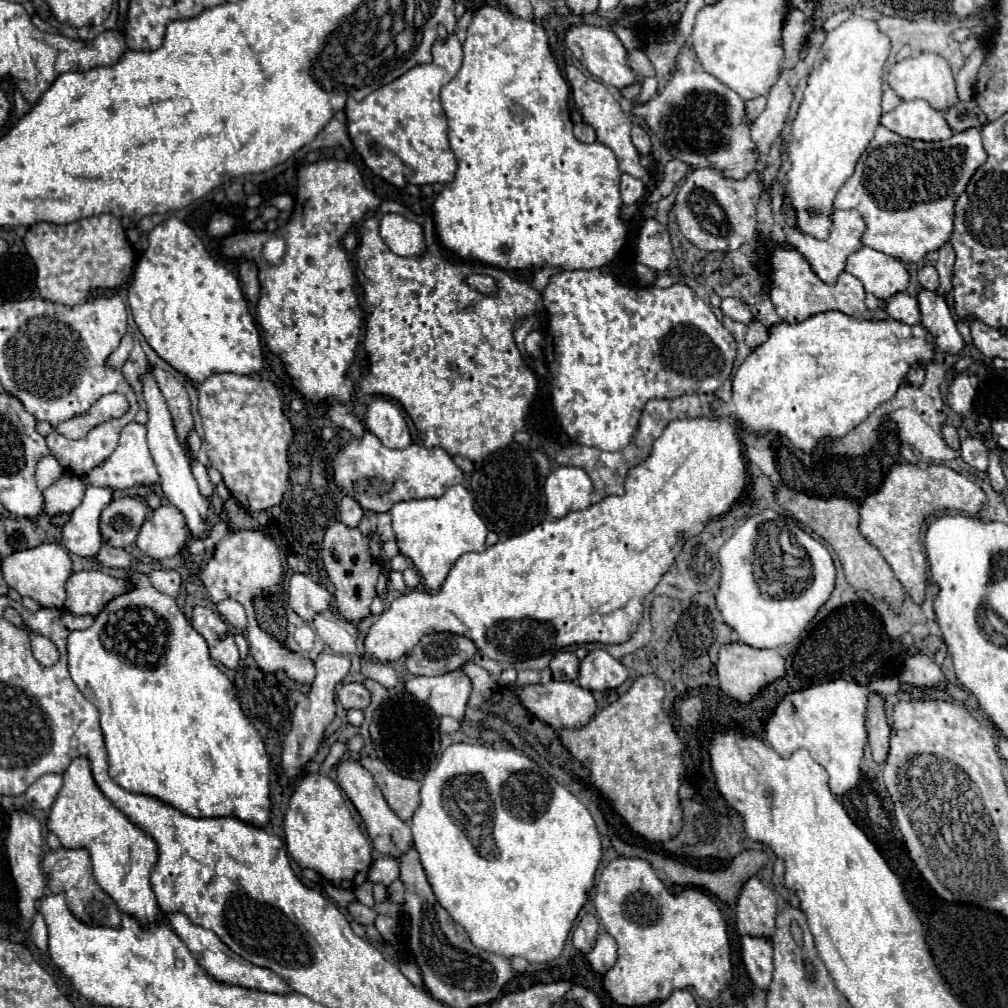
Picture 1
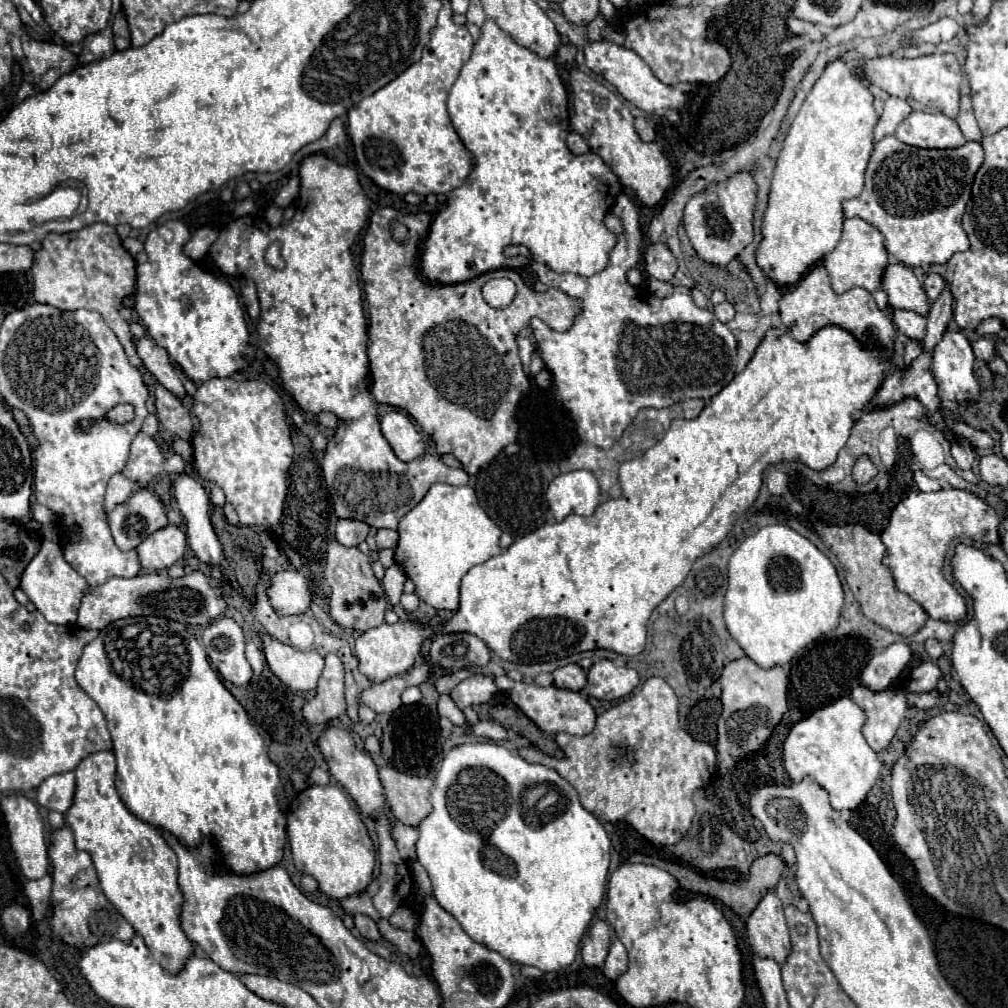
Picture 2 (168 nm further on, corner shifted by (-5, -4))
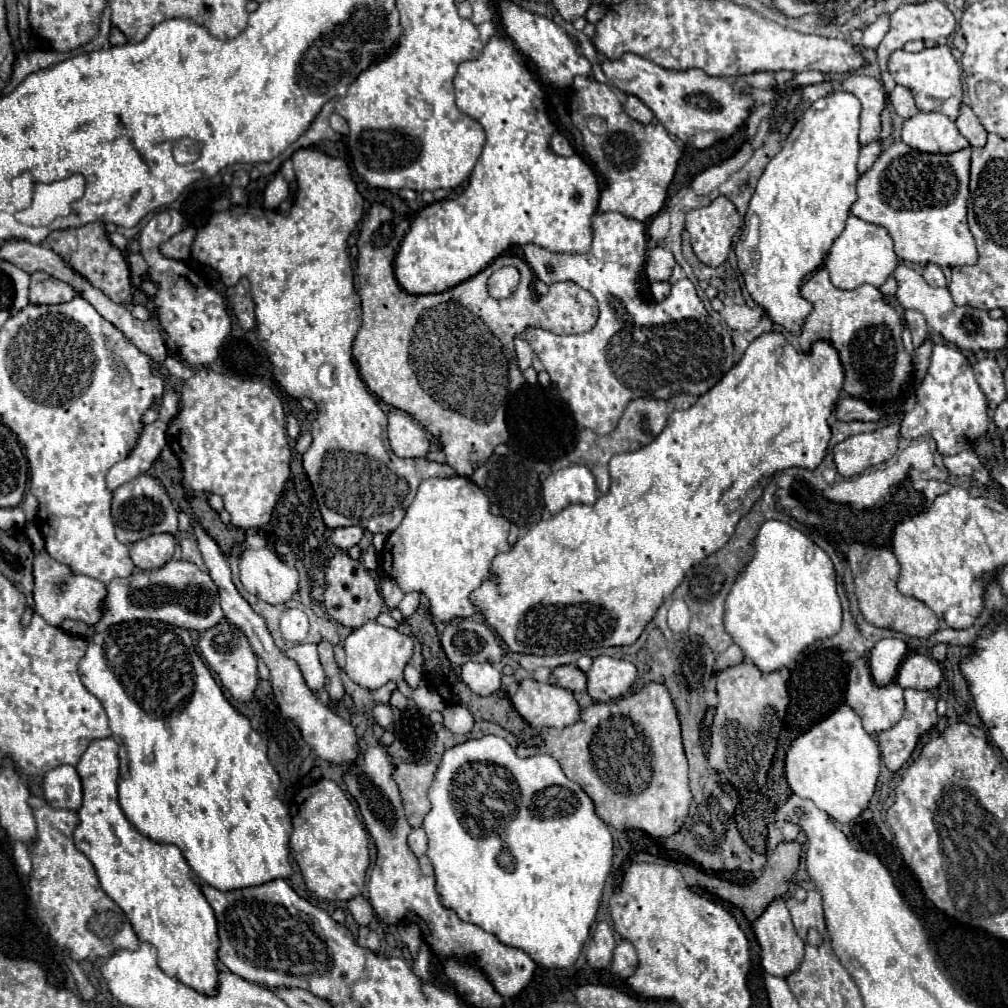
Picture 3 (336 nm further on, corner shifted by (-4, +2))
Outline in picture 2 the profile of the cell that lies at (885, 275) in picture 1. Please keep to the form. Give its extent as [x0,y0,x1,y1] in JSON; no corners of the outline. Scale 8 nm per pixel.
[881,262,929,316]

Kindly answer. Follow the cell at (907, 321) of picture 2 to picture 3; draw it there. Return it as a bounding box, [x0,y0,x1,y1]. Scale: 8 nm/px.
[904,310,930,348]

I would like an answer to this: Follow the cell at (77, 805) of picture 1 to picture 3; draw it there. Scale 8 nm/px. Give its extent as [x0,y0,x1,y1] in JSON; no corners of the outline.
[74,738,218,996]

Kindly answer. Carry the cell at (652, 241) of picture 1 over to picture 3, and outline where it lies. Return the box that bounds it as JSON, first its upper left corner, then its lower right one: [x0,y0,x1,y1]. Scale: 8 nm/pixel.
[646,246,674,282]

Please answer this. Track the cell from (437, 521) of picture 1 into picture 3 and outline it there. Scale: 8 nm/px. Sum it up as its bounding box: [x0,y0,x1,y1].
[382,478,510,624]

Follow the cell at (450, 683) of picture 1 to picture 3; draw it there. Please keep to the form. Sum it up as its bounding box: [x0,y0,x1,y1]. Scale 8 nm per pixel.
[462,662,502,696]

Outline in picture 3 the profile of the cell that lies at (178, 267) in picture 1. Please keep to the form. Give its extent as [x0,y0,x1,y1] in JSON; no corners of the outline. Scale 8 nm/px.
[140,210,230,364]

